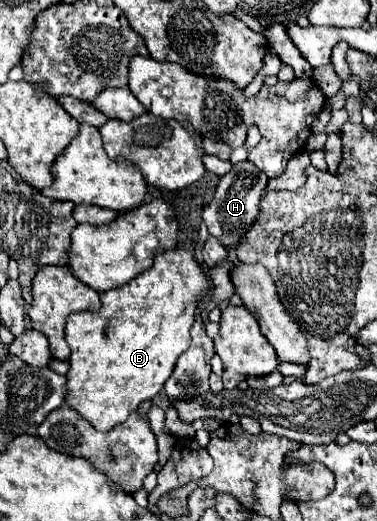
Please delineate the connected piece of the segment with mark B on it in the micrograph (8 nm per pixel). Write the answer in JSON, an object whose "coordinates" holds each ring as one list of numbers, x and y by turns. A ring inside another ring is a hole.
{"coordinates":[[174,247,174,249,166,249,164,253,160,253,156,259,154,259,154,265,152,269,140,273,140,277,134,277,132,281,128,281,126,285,120,285,120,287,114,287,114,289,108,289,104,293,100,293,100,301,102,301,102,307,100,311,96,313,72,313,66,321,66,343,72,347,72,355,68,359,70,363,70,373,68,373,68,395,66,395,66,403,70,407,74,407,82,417,86,417,98,431,110,431,114,425,118,423,124,423,128,419,130,413,134,413,138,409,138,403,140,401,146,401,146,399,154,399,160,389,164,387,166,379,170,377,170,373,174,371,174,365,178,361,178,357,190,347,190,329,194,325,194,319,196,319,196,311,202,307,202,301,206,295,210,295,210,279,208,279,208,273,204,271,204,267,194,259,192,251,184,249,184,247]]}

